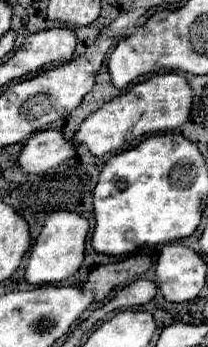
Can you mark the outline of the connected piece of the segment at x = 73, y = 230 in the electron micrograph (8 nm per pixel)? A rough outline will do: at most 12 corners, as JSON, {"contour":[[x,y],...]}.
{"contour":[[49,214],[25,280],[63,282],[81,268],[89,220]]}

